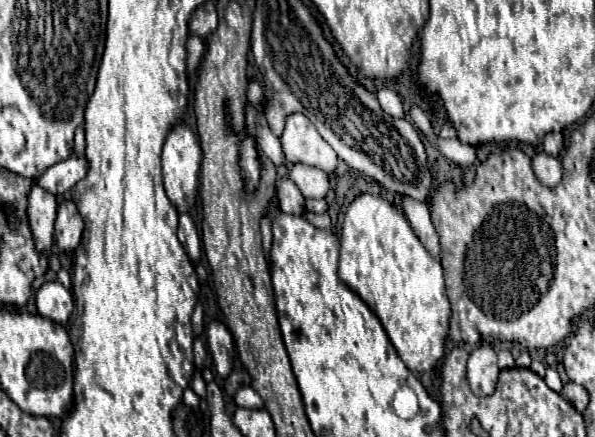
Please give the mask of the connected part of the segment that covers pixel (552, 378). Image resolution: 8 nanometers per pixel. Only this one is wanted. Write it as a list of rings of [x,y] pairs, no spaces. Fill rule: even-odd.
[[[547,366],[545,382],[547,382],[547,386],[549,386],[551,390],[555,390],[555,392],[561,392],[561,388],[563,388],[563,384],[561,384],[561,378],[559,378],[559,374],[557,374],[557,370],[555,370],[553,366]]]

